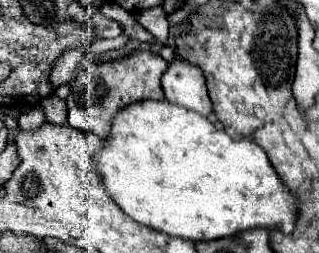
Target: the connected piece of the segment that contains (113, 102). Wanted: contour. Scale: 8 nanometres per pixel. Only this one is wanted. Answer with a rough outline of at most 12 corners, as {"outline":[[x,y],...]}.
{"outline":[[134,50],[68,82],[68,124],[110,136],[118,108],[162,100],[168,62]]}

